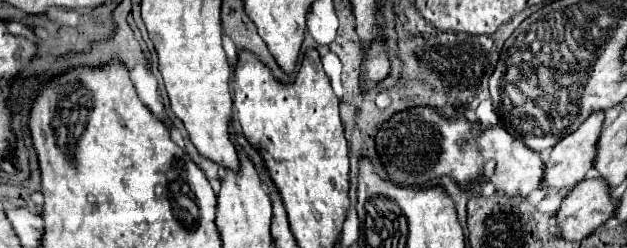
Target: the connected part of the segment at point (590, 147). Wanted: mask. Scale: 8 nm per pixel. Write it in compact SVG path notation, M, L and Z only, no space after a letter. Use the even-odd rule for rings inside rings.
M592 113L592 117L588 117L580 129L576 129L574 133L570 133L568 137L560 139L556 143L556 147L552 149L546 165L544 165L544 177L542 177L542 189L546 191L546 197L558 193L564 187L572 187L578 181L584 179L586 171L592 169L592 161L594 161L594 153L596 153L596 141L600 135L600 127L602 127L602 119L604 113Z

